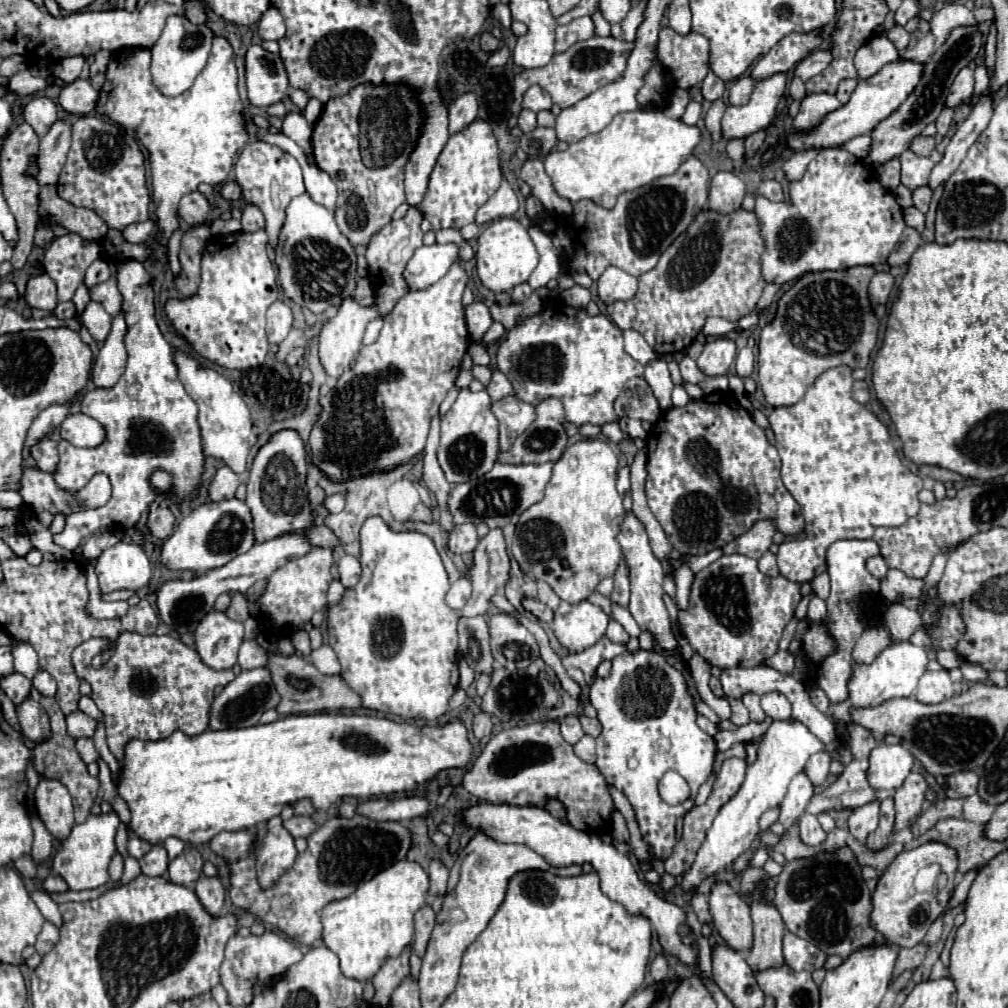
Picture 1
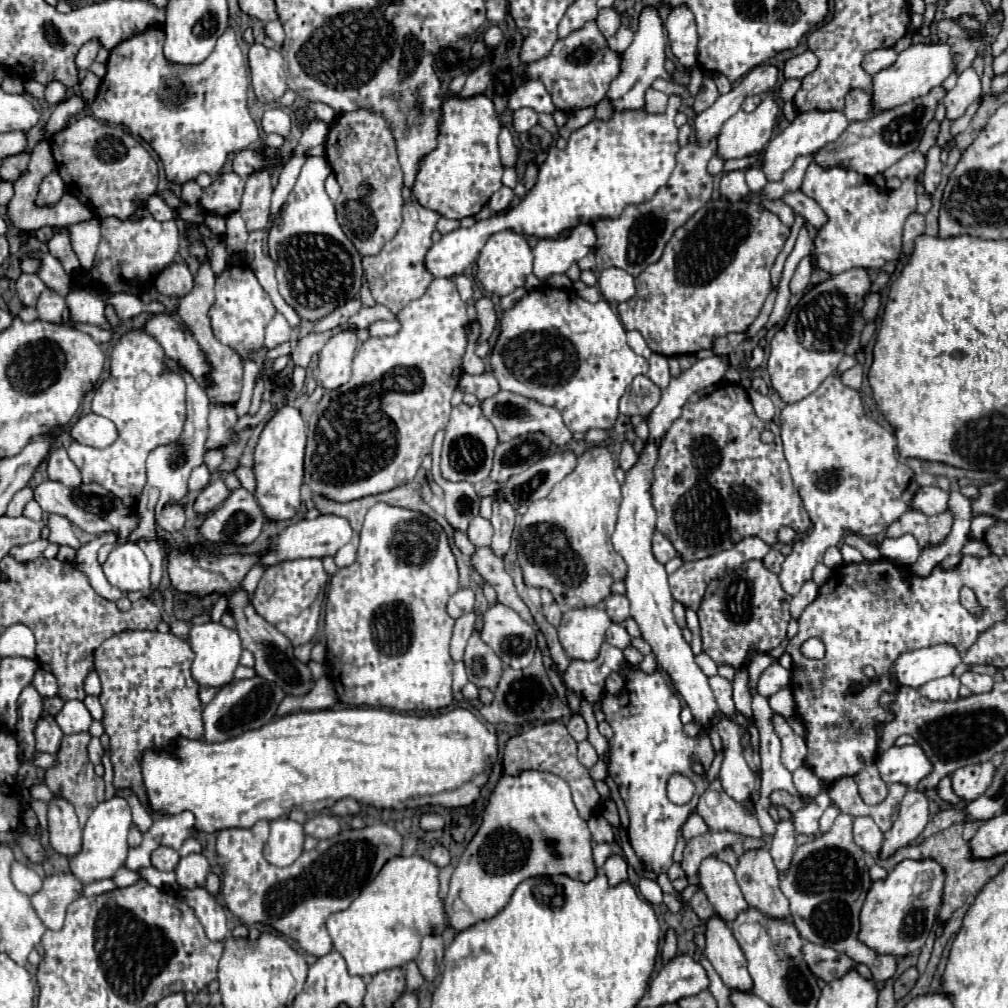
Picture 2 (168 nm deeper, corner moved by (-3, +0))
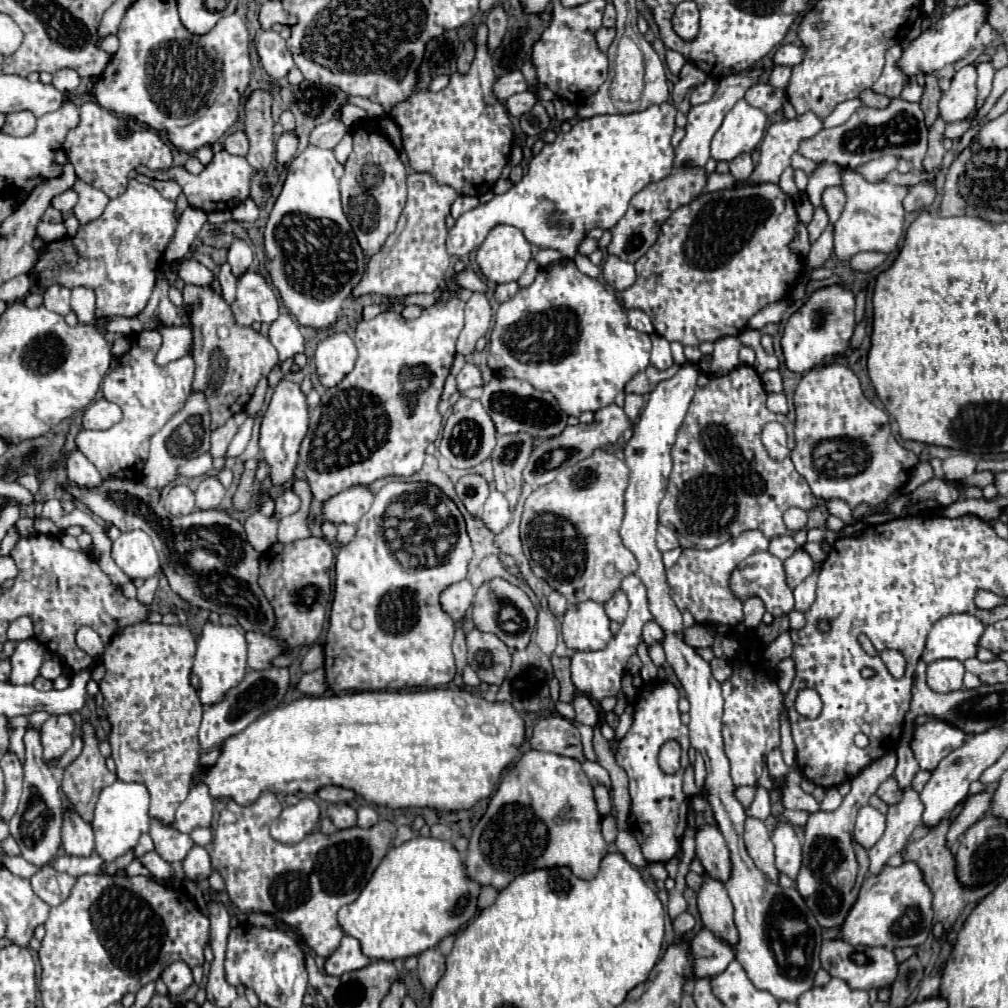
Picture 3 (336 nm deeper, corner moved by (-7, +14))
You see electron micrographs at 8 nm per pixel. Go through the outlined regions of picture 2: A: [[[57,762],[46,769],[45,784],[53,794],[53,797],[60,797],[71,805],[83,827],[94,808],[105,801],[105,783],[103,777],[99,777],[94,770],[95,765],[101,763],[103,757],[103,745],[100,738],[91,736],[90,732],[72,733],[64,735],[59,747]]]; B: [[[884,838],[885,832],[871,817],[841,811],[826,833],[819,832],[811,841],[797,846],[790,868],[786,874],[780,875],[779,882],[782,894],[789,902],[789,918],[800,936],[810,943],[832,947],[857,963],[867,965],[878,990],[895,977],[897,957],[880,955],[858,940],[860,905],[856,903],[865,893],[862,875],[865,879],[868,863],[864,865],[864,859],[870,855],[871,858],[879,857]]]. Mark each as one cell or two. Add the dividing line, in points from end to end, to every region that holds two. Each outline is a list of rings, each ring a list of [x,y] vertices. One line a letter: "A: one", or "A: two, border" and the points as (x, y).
A: two, border (91, 736), (86, 748), (88, 758), (94, 765)
B: two, border (854, 815), (852, 818), (852, 839), (866, 856)

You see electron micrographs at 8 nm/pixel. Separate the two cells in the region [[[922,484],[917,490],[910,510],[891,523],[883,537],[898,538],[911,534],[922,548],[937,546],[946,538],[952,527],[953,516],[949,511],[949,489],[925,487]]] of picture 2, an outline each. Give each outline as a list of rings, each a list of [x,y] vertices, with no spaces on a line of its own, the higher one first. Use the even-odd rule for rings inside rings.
[[[922,484],[917,490],[912,502],[910,503],[910,510],[921,511],[926,515],[940,515],[943,511],[949,510],[949,489],[938,489],[938,487],[925,487]]]
[[[908,510],[901,519],[891,523],[883,537],[898,538],[911,534],[918,540],[922,548],[937,546],[946,538],[952,527],[951,511],[943,511],[940,515],[926,515],[921,511]]]

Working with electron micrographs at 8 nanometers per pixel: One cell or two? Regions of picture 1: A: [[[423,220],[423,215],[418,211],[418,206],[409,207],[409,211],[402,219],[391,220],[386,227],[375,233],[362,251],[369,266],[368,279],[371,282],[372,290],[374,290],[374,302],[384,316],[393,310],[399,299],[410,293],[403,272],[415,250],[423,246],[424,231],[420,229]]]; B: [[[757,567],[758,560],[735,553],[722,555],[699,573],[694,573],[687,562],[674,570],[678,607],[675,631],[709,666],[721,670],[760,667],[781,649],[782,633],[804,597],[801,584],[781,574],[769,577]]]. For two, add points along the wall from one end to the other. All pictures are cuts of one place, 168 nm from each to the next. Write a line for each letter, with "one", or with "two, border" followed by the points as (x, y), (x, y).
A: one
B: two, border (694, 573), (690, 583), (687, 606), (678, 609)

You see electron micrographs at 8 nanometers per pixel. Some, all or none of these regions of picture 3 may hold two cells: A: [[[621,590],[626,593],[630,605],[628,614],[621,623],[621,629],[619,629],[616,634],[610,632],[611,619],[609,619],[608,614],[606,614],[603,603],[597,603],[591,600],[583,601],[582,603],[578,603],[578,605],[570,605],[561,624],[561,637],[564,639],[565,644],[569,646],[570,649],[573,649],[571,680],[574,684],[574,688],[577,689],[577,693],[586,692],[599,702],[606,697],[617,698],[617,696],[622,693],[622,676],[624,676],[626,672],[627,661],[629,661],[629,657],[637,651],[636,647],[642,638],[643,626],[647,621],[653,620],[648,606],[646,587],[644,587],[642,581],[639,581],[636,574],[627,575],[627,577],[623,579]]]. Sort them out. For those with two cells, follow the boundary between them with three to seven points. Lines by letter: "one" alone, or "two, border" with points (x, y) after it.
A: two, border (613, 634), (603, 648), (587, 651), (576, 650), (573, 652)

